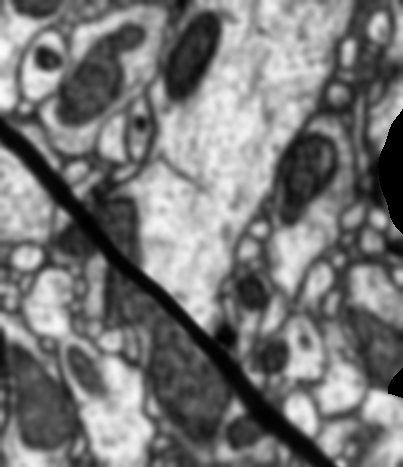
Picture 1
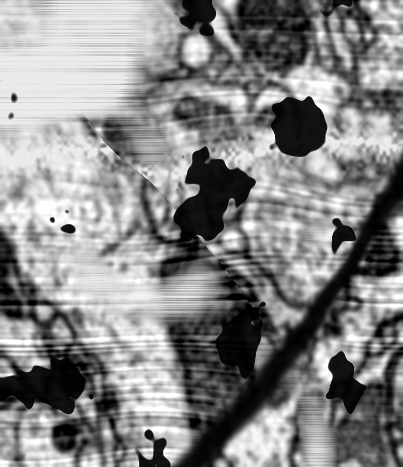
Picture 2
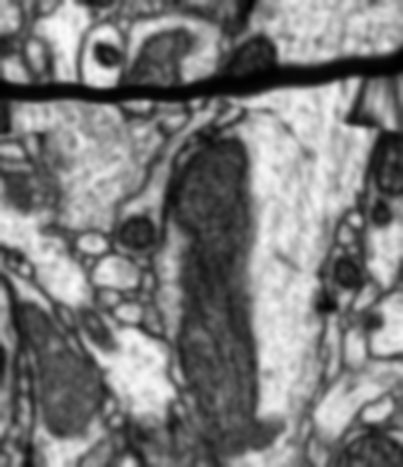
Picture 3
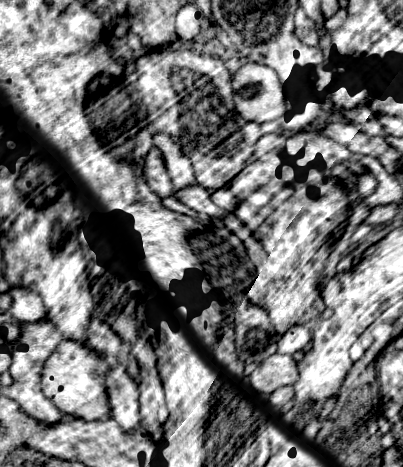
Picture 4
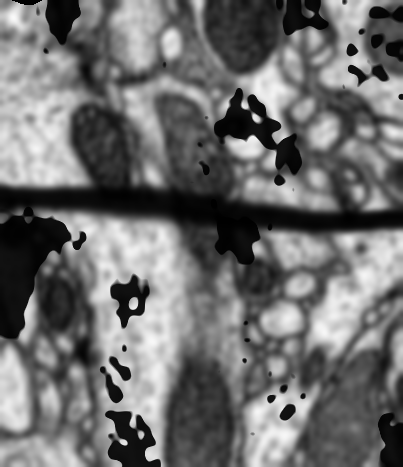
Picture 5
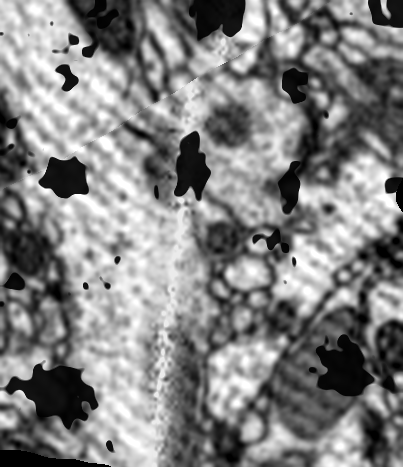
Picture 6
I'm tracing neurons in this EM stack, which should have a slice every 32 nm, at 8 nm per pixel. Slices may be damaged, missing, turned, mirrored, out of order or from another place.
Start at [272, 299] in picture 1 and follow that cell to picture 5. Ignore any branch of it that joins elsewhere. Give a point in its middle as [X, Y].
[43, 353]

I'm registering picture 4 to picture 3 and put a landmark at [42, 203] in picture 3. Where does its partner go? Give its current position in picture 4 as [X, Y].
[339, 276]

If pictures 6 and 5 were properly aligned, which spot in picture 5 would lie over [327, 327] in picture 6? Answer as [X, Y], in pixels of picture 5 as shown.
[353, 371]

